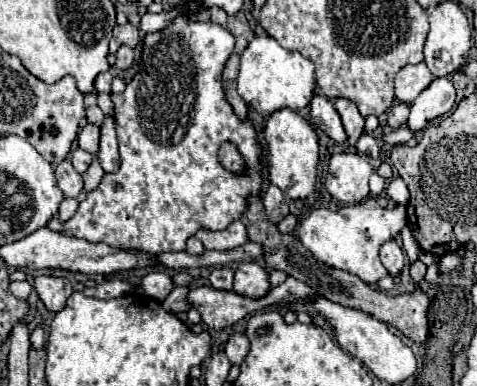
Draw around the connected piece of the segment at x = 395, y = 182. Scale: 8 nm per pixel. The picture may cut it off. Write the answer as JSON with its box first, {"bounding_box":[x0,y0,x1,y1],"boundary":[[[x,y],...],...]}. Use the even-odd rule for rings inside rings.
{"bounding_box":[386,176,408,204],"boundary":[[[396,176],[396,178],[392,178],[390,182],[388,182],[388,188],[386,188],[386,194],[394,200],[394,202],[398,202],[398,204],[406,204],[408,202],[408,188],[406,188],[406,184],[404,184],[404,180],[400,178],[400,176]]]}

